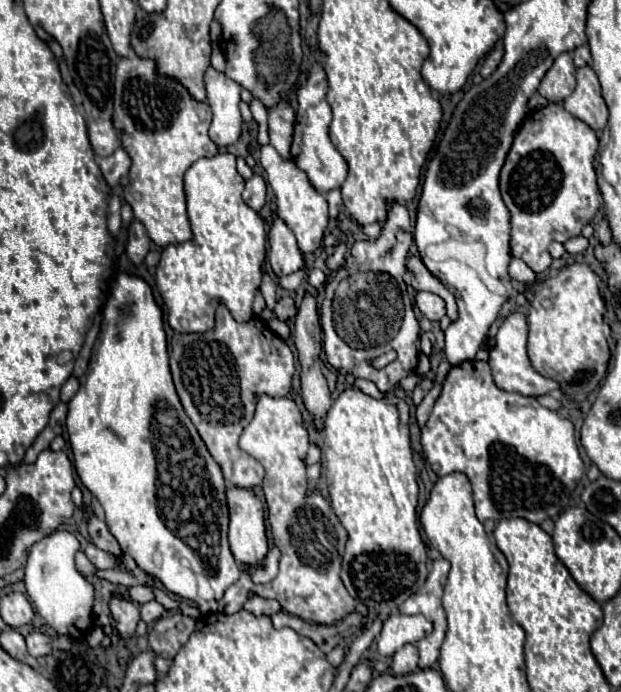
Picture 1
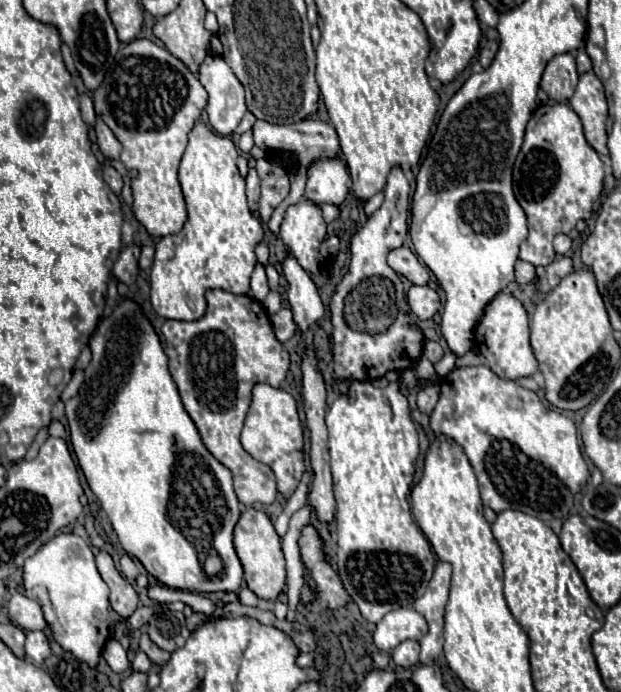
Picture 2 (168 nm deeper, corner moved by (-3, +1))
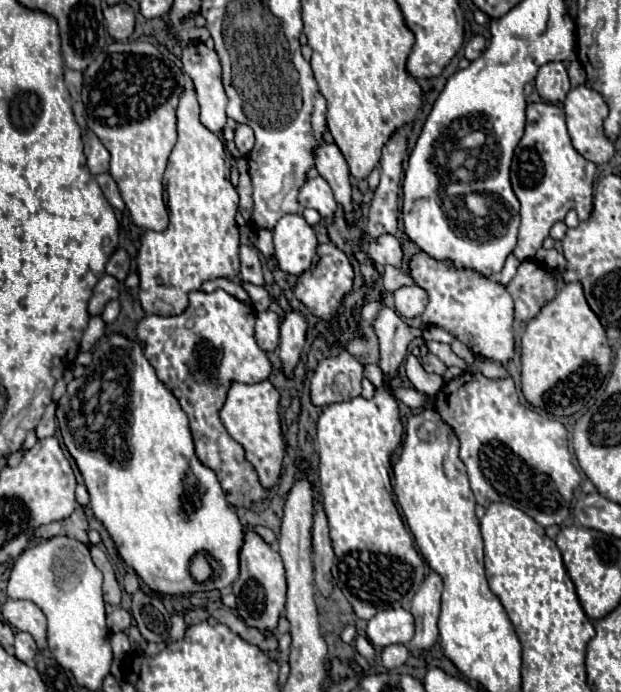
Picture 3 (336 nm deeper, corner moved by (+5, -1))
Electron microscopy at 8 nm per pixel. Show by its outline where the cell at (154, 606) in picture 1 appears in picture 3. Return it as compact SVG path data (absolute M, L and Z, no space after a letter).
M114 608L108 618L108 630L110 632L126 632L132 626L132 616L124 608Z

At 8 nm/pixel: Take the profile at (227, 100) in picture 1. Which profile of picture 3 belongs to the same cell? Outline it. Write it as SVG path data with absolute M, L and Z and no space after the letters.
M204 44L182 46L182 64L198 94L202 110L200 122L212 132L224 130L228 96L222 84L222 66L216 52Z

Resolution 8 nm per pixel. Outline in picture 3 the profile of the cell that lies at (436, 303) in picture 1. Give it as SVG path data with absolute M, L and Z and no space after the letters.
M402 286L394 292L394 302L398 314L402 314L404 318L416 318L424 312L428 296L420 286Z

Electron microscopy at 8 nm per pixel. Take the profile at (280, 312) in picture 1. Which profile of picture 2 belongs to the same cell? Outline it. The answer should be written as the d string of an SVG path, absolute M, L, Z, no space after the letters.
M280 308L274 316L272 316L272 330L278 342L288 342L294 332L296 332L296 324L292 320L292 310L290 308Z

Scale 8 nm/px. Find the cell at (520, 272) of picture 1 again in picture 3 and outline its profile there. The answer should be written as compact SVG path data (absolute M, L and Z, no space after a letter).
M510 254L508 258L506 258L506 264L504 264L504 268L502 268L502 272L500 272L500 282L506 286L512 278L514 278L514 274L516 274L516 270L518 270L518 266L520 266L520 262Z

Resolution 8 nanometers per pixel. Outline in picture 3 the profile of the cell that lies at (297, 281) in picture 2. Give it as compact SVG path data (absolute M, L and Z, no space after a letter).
M298 310L286 312L282 326L280 326L280 358L284 362L284 372L292 376L292 370L300 358L304 338L306 338L308 322Z

